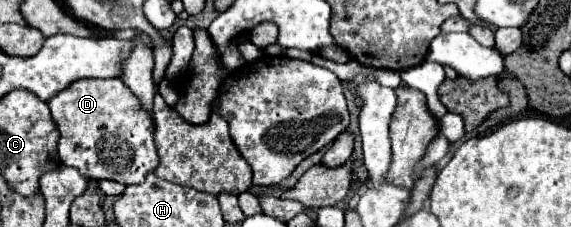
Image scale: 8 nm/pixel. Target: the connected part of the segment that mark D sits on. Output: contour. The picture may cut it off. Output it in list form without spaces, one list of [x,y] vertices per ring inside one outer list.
[[[80,79],[48,101],[60,131],[58,155],[64,165],[76,167],[86,179],[112,179],[124,185],[142,181],[158,163],[152,131],[154,123],[138,109],[138,99],[114,79]]]

